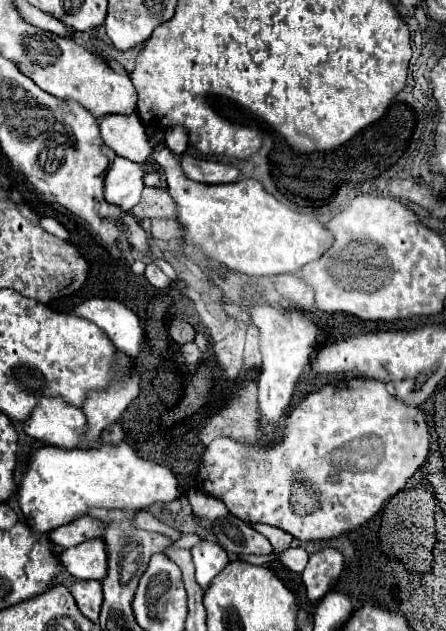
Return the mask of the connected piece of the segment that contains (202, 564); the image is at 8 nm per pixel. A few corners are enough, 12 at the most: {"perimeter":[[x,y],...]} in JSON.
{"perimeter":[[211,541],[191,549],[201,589],[227,567],[225,549]]}

